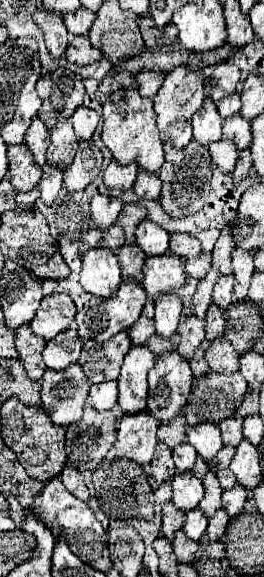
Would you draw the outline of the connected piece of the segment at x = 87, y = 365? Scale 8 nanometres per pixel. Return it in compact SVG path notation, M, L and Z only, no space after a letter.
M118 333L106 343L86 341L80 353L78 365L86 373L86 379L90 383L104 383L104 381L116 381L120 373L120 365L124 355L130 351L130 339L128 333Z

